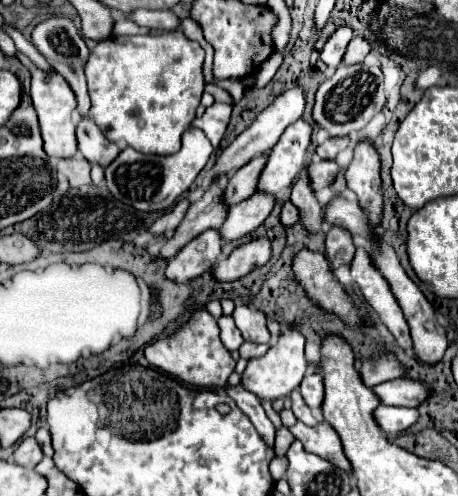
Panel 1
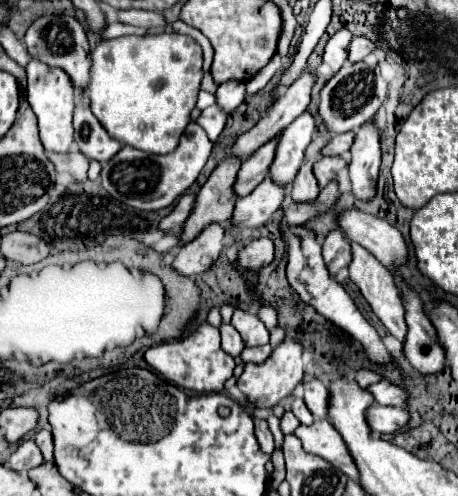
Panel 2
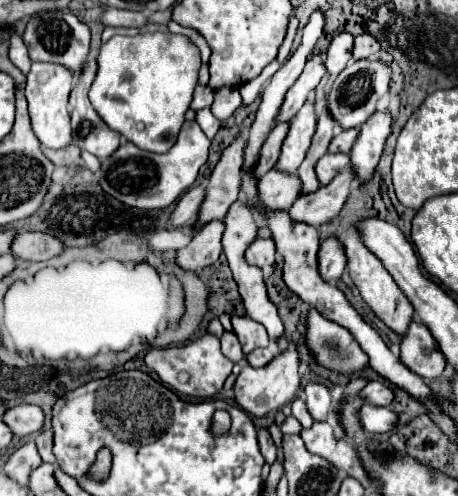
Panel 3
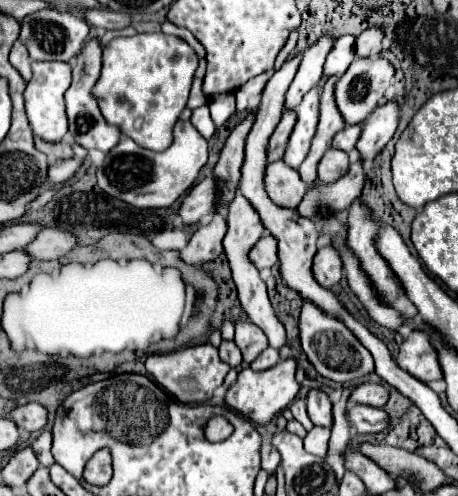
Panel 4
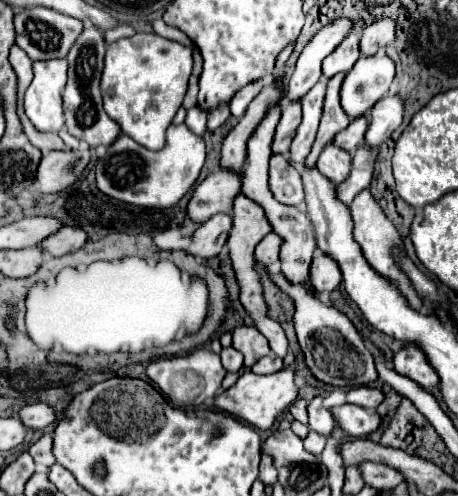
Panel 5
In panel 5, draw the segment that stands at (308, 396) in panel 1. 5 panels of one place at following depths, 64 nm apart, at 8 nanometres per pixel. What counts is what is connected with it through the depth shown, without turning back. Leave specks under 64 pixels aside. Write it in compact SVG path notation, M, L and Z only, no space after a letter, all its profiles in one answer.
M314 398L310 404L308 404L308 416L310 416L310 422L308 422L308 428L312 432L318 432L322 436L330 436L336 422L330 414L330 410L326 410L322 406L322 398Z

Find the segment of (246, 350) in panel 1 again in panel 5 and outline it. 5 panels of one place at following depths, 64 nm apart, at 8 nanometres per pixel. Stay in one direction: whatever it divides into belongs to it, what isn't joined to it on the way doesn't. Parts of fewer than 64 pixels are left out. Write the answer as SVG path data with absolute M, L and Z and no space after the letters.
M270 354L270 356L260 358L260 360L252 366L252 372L254 372L254 374L274 374L274 372L280 372L282 368L284 368L282 360L280 360L278 356Z

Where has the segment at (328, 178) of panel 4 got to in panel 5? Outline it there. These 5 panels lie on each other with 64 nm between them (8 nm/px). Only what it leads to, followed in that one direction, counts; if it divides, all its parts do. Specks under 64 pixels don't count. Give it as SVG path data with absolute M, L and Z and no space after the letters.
M334 142L322 150L322 154L318 156L318 162L316 162L320 172L324 172L324 176L328 176L334 184L340 184L348 178L350 164L352 164L350 154L342 148L338 148Z

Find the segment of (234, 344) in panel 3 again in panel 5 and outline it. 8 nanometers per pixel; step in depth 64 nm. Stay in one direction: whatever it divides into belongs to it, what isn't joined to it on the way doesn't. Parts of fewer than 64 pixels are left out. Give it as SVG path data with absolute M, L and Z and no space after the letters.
M232 346L224 348L220 356L222 356L222 366L226 368L226 372L238 372L242 368L242 356Z

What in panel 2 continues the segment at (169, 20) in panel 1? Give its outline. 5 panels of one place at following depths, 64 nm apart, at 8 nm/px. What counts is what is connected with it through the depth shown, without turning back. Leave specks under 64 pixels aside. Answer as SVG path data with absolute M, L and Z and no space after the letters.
M118 10L118 22L142 26L142 28L156 28L166 24L160 14L148 12L148 10Z

